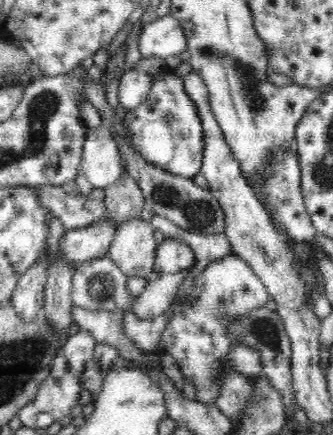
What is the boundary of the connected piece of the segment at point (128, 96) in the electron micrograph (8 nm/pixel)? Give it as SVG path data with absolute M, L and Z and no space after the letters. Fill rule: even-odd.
M131 69L124 71L119 77L118 100L122 108L127 110L141 105L150 92L153 77L150 73Z

